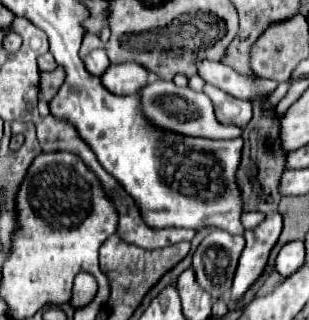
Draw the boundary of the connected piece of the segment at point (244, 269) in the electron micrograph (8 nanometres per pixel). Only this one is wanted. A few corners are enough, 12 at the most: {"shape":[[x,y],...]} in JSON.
{"shape":[[279,213],[245,231],[233,279],[237,303],[263,275],[283,229]]}

